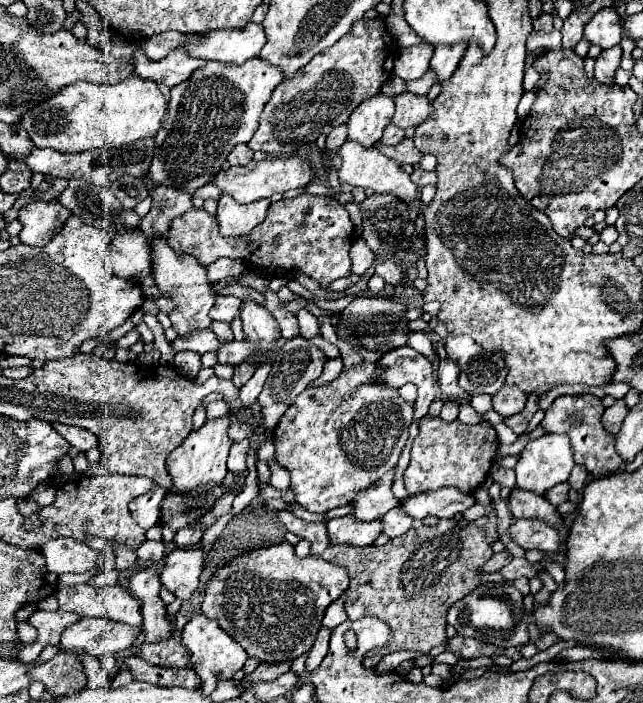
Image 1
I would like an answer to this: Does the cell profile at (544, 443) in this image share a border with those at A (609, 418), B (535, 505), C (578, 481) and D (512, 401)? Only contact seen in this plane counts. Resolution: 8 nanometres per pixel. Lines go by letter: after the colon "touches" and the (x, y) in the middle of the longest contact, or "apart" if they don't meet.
A: apart
B: touches (529, 490)
C: touches (570, 472)
D: apart

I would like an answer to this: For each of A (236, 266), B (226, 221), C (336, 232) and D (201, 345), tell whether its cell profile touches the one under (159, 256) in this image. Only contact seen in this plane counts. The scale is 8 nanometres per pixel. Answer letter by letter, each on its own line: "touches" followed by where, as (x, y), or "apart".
A: touches (206, 276)
B: apart
C: touches (185, 253)
D: touches (194, 331)

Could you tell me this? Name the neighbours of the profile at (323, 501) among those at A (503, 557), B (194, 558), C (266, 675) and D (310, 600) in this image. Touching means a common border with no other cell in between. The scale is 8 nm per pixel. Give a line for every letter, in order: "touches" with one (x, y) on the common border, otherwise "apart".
A: apart
B: apart
C: apart
D: apart

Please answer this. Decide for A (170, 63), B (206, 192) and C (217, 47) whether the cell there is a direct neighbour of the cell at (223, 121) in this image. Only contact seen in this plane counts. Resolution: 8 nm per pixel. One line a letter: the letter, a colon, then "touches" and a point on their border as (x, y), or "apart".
A: touches (190, 75)
B: touches (201, 187)
C: touches (233, 62)

